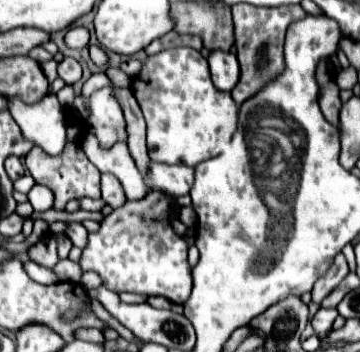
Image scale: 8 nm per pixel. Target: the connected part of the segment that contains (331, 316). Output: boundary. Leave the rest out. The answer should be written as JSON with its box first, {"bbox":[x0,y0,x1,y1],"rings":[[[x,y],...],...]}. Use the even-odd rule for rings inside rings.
{"bbox":[312,307,338,335],"rings":[[[320,307],[318,313],[312,317],[312,327],[314,331],[320,335],[320,333],[328,333],[332,329],[332,323],[334,319],[338,317],[338,311],[336,309],[324,309]]]}

